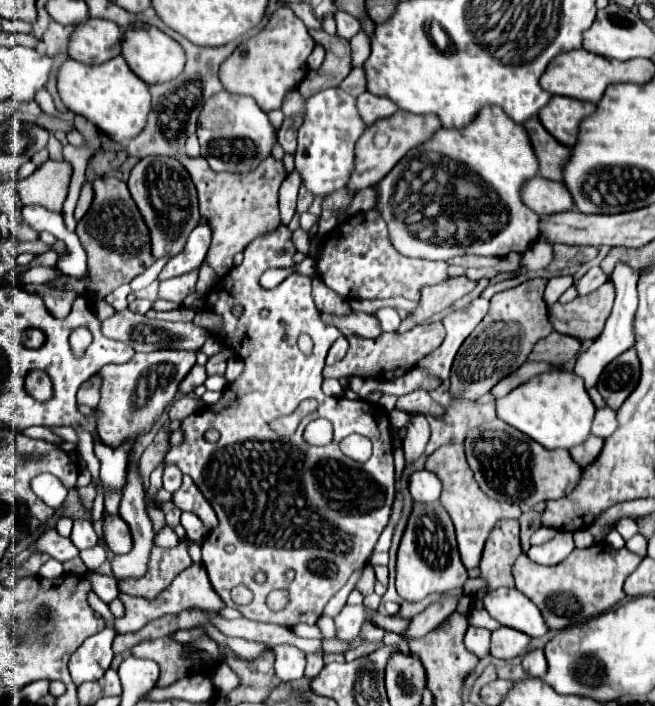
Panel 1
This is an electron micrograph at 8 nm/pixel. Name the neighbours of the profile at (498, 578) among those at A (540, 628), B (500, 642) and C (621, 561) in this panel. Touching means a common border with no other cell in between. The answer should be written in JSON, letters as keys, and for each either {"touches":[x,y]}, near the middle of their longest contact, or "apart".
{"A":{"touches":[500,586]},"B":"apart","C":{"touches":[511,570]}}

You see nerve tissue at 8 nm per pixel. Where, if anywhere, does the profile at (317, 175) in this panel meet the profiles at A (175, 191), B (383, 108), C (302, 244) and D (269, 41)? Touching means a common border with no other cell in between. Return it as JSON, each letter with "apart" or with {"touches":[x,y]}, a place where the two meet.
{"A":"apart","B":{"touches":[358,115]},"C":"apart","D":{"touches":[284,96]}}

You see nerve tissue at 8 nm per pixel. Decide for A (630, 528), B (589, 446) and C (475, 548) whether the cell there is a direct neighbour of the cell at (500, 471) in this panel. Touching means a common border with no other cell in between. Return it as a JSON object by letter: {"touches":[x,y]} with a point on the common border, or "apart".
{"A":"apart","B":{"touches":[573,460]},"C":{"touches":[480,487]}}

